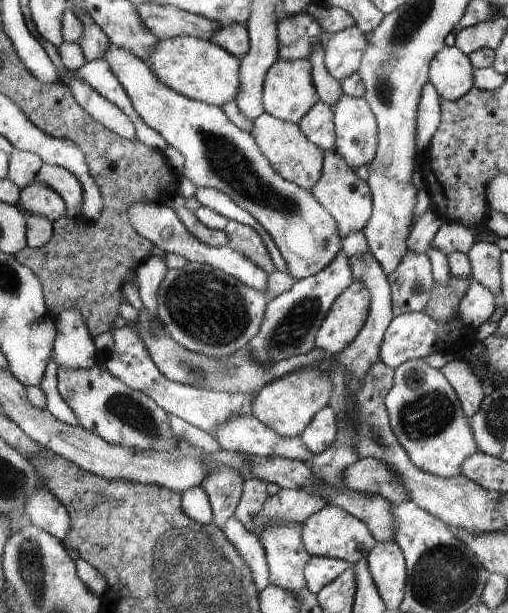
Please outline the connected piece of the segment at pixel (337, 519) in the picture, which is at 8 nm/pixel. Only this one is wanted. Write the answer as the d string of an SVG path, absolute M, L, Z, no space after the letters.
M333 504L321 509L319 513L315 513L304 523L303 543L310 556L335 558L356 564L361 559L367 559L371 555L371 551L377 547L378 540L371 533L370 527L367 527L367 523L357 519L357 516L351 515L351 512Z

